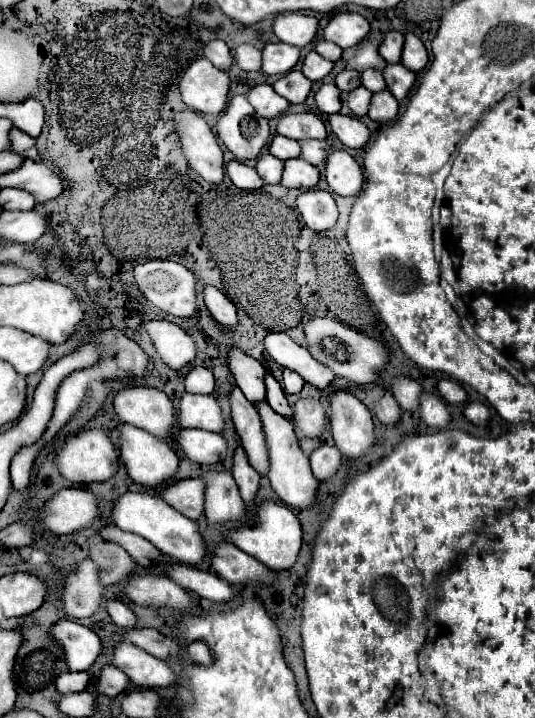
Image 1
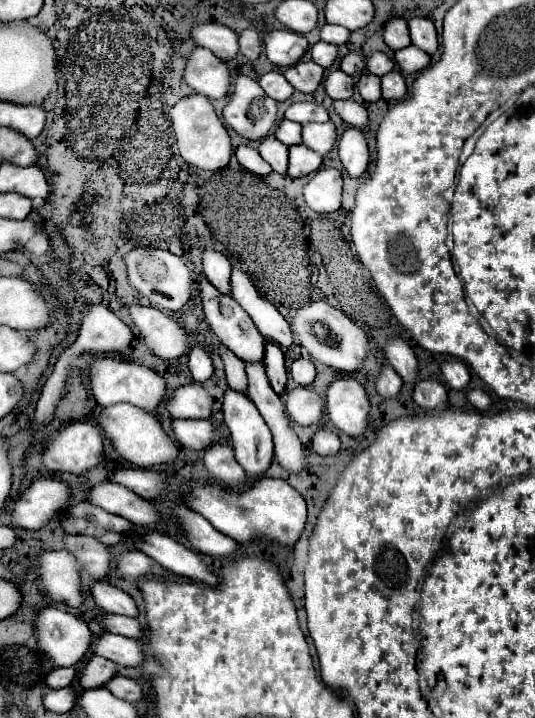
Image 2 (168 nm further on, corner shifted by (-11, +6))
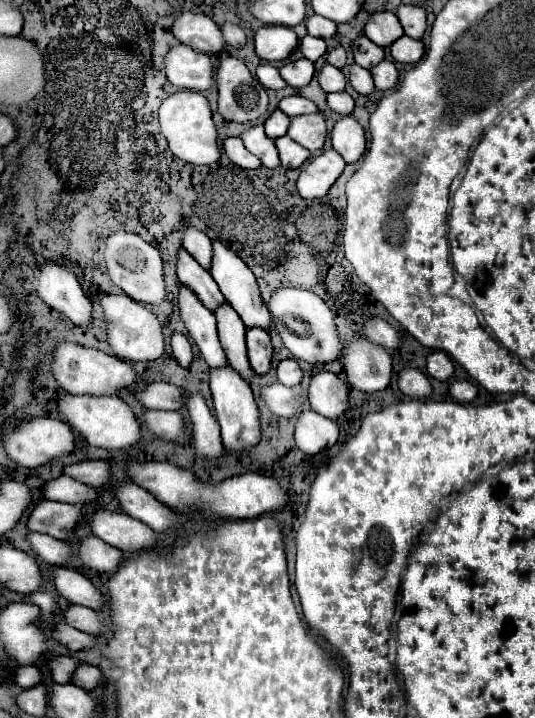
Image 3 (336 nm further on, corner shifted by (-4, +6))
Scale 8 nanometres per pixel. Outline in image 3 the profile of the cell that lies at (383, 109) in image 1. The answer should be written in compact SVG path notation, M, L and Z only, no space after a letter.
M381 60L381 64L371 68L371 74L375 80L375 88L379 88L379 90L391 90L399 78L397 68L391 60Z

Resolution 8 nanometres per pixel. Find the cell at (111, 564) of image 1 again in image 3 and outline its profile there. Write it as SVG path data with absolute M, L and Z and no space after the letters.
M33 532L33 534L27 536L27 542L31 544L33 552L35 552L43 562L47 562L47 564L57 564L57 566L61 566L61 564L67 562L69 548L67 548L61 540L53 538L53 536L49 536L49 534Z

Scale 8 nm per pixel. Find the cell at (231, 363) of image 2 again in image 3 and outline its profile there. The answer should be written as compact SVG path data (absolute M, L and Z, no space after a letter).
M179 284L179 314L205 362L211 368L225 366L227 358L217 338L215 314L207 306L203 306L197 294L193 294L193 290L189 290L189 286L185 284Z

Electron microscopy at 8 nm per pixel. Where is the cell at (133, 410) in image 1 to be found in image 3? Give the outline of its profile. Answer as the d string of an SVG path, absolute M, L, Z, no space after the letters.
M61 342L55 346L55 350L51 354L49 370L51 370L53 378L57 380L57 384L69 394L95 394L95 396L109 394L111 396L121 386L129 388L135 384L135 372L125 360L121 360L117 356L109 356L95 348L73 344L73 342Z

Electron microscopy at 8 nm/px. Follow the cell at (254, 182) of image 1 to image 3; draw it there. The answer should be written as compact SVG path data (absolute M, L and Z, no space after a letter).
M225 138L223 140L223 152L227 154L227 158L241 166L241 168L259 168L261 162L257 156L253 156L245 146L241 138Z

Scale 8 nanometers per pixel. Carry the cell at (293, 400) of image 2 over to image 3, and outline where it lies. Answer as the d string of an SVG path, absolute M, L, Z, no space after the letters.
M283 384L263 386L261 388L261 400L275 416L283 416L283 418L291 418L303 406L301 394L295 388L287 388Z

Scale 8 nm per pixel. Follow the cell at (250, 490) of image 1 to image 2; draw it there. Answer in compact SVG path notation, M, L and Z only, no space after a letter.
M228 388L222 400L222 410L224 410L224 420L226 426L230 430L230 440L236 452L236 460L240 462L240 466L244 468L244 472L248 474L248 478L260 478L266 468L270 466L272 458L274 458L274 444L272 444L272 434L264 422L264 418L260 416L260 412L256 410L256 406L252 404L250 398L244 398L244 394Z

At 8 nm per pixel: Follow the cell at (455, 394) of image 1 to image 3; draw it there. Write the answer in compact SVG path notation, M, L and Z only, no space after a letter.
M431 352L427 356L427 372L437 380L449 380L453 374L453 362L445 352Z

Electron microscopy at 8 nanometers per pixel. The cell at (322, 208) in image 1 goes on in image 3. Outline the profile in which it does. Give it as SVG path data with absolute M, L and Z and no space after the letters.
M329 148L321 152L303 166L297 180L299 194L307 200L323 198L333 186L333 182L341 176L345 164L347 162L341 158L341 154L337 154L337 150Z

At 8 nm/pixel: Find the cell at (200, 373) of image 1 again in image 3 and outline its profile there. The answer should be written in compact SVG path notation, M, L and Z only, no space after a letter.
M175 332L175 334L171 336L171 350L173 350L175 360L177 360L183 368L187 368L187 366L191 364L191 360L193 360L191 344L189 344L189 340L187 340L183 334Z

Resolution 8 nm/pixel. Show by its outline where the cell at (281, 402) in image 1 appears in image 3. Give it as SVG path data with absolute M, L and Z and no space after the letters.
M247 328L245 340L247 340L247 358L251 370L255 374L265 374L269 370L271 356L273 356L269 332L261 328Z

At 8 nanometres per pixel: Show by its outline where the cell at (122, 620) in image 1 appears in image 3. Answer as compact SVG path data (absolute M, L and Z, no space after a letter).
M53 566L51 576L53 576L55 590L71 604L81 604L81 606L87 606L93 610L99 610L103 606L99 590L83 574L75 572L71 568Z

